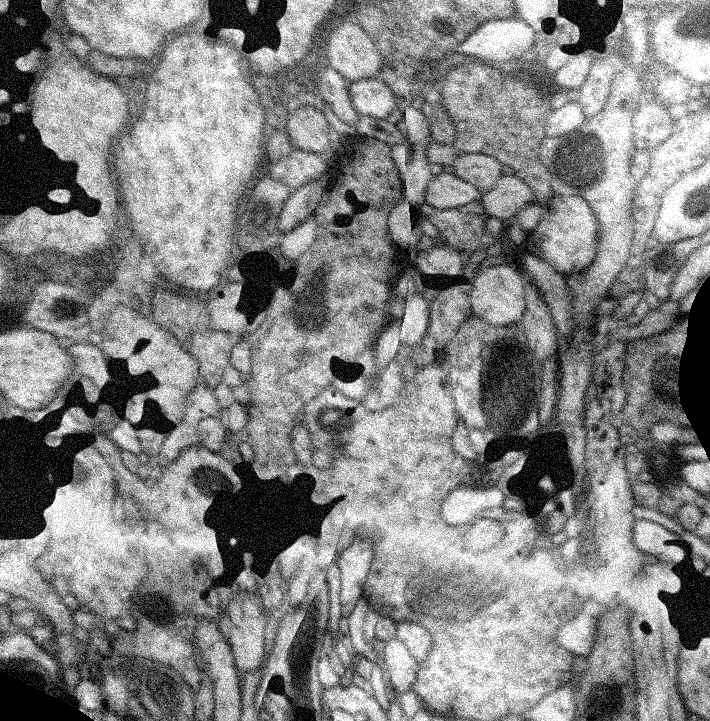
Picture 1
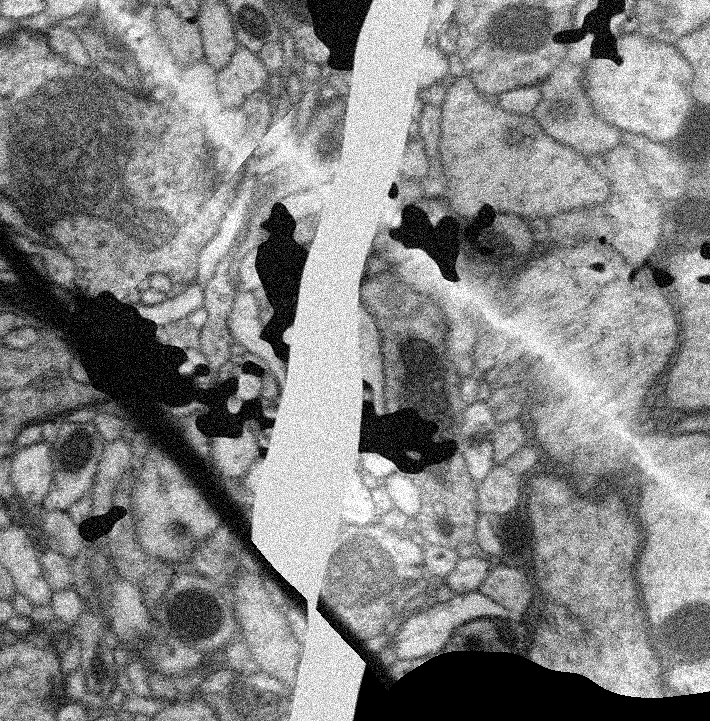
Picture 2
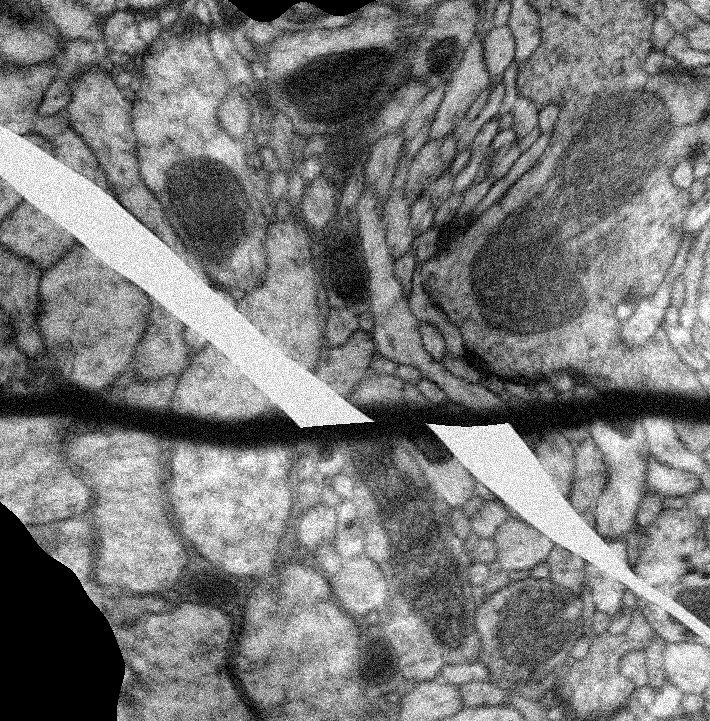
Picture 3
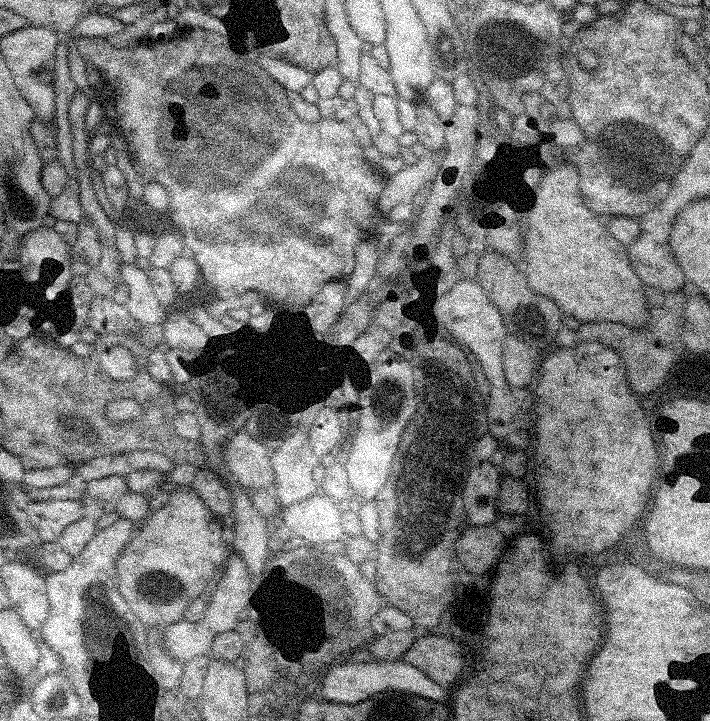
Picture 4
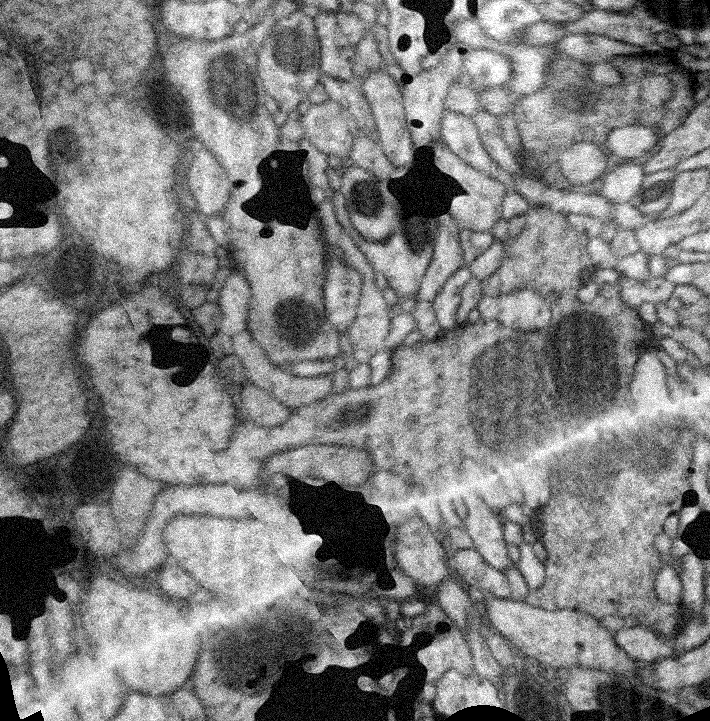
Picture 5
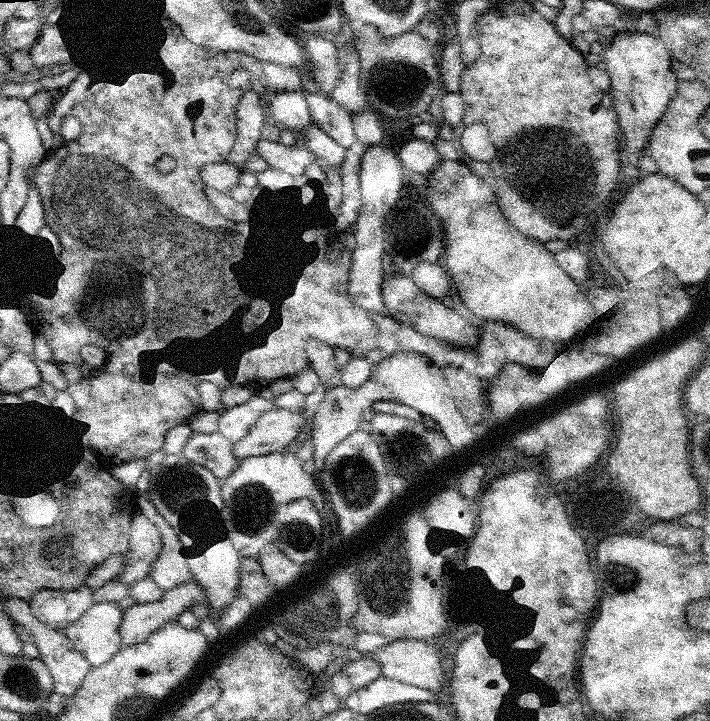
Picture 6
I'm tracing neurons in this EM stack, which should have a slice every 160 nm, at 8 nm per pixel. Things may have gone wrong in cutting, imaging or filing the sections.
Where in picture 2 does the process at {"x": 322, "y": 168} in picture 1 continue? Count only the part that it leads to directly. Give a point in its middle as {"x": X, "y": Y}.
{"x": 509, "y": 437}

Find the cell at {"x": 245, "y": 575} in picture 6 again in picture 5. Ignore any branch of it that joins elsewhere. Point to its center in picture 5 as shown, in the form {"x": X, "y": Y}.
{"x": 350, "y": 95}

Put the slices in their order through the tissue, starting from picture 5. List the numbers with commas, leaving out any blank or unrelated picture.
5, 6, 3, 4, 2, 1

